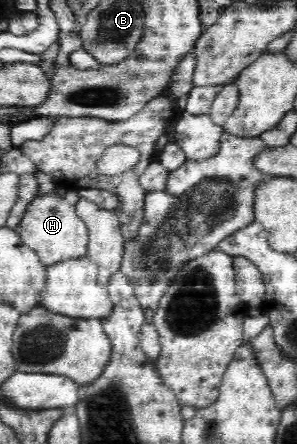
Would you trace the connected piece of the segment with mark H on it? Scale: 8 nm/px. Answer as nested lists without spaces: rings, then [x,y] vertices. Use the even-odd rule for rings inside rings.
[[[56,190],[45,196],[36,196],[27,206],[23,217],[18,234],[28,248],[38,253],[45,266],[86,257],[86,248],[89,246],[86,224],[77,215],[75,206],[68,204],[65,197],[56,195]]]

